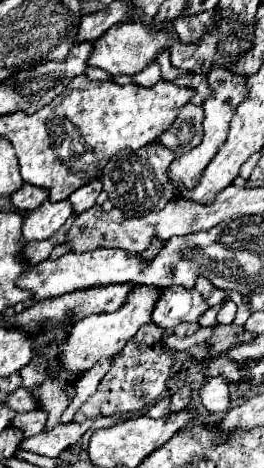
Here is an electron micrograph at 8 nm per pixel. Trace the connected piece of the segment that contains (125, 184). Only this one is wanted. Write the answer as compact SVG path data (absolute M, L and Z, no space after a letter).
M150 143L138 151L118 151L102 171L102 185L114 207L120 207L124 215L148 215L148 211L162 211L172 201L172 179L168 179L168 167L176 155L162 143Z

